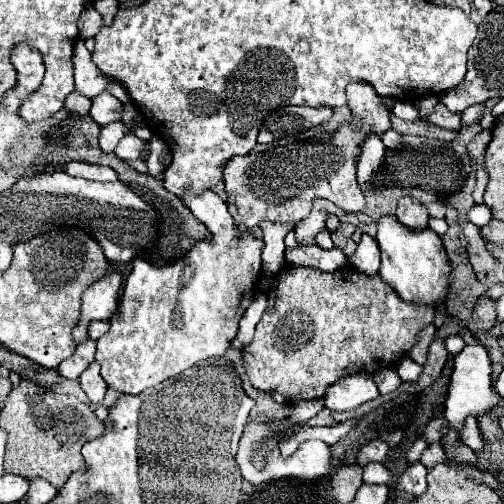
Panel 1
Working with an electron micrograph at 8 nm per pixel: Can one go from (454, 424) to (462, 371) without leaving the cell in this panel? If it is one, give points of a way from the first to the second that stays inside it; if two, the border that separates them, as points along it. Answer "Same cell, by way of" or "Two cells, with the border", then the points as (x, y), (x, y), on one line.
Same cell, by way of (459, 398)

